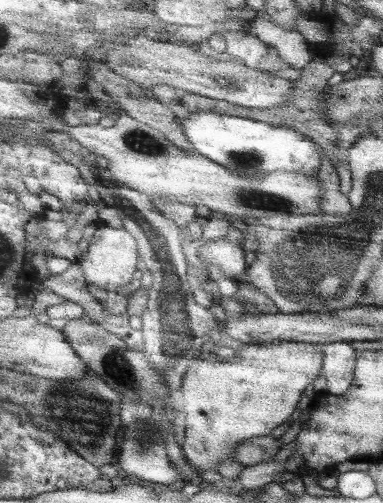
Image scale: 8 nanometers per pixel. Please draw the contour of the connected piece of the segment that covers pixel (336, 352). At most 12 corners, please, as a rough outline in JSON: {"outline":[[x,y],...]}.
{"outline":[[348,341],[324,343],[328,393],[344,396],[359,351]]}

